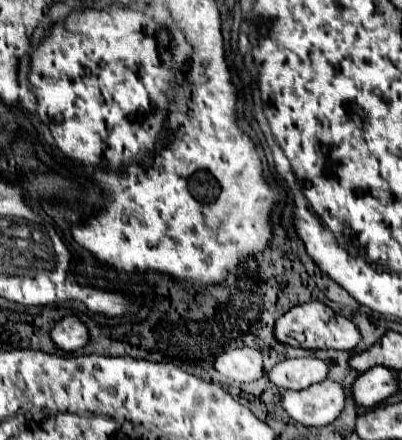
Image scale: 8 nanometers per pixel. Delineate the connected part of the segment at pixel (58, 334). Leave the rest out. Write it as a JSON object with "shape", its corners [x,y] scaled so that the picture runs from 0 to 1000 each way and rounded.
{"shape":[[[169,716],[134,739],[124,766],[159,798],[194,798],[224,775],[224,752],[199,720]]]}

